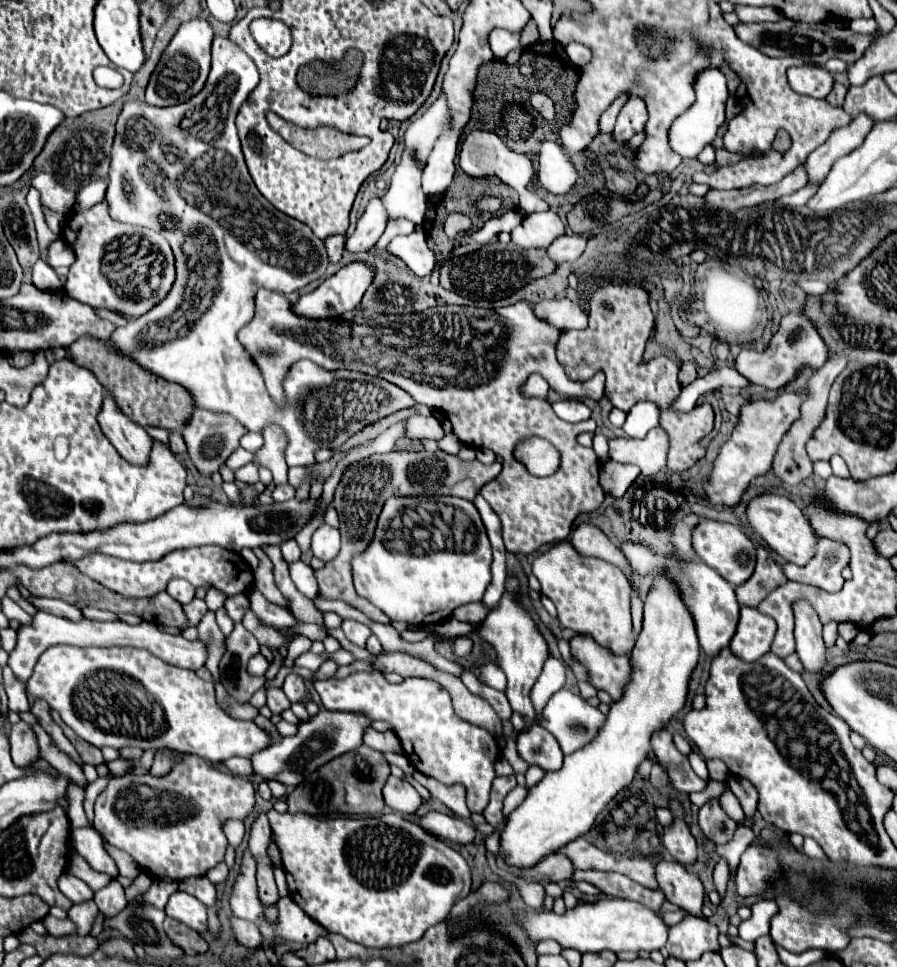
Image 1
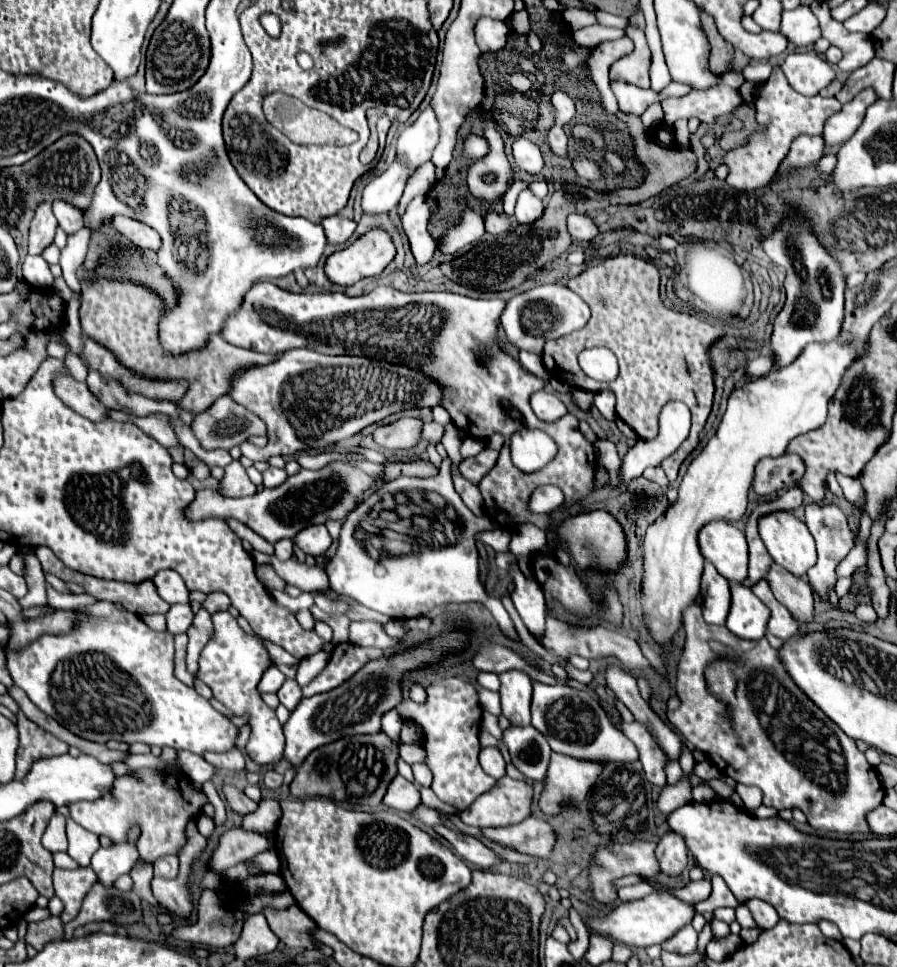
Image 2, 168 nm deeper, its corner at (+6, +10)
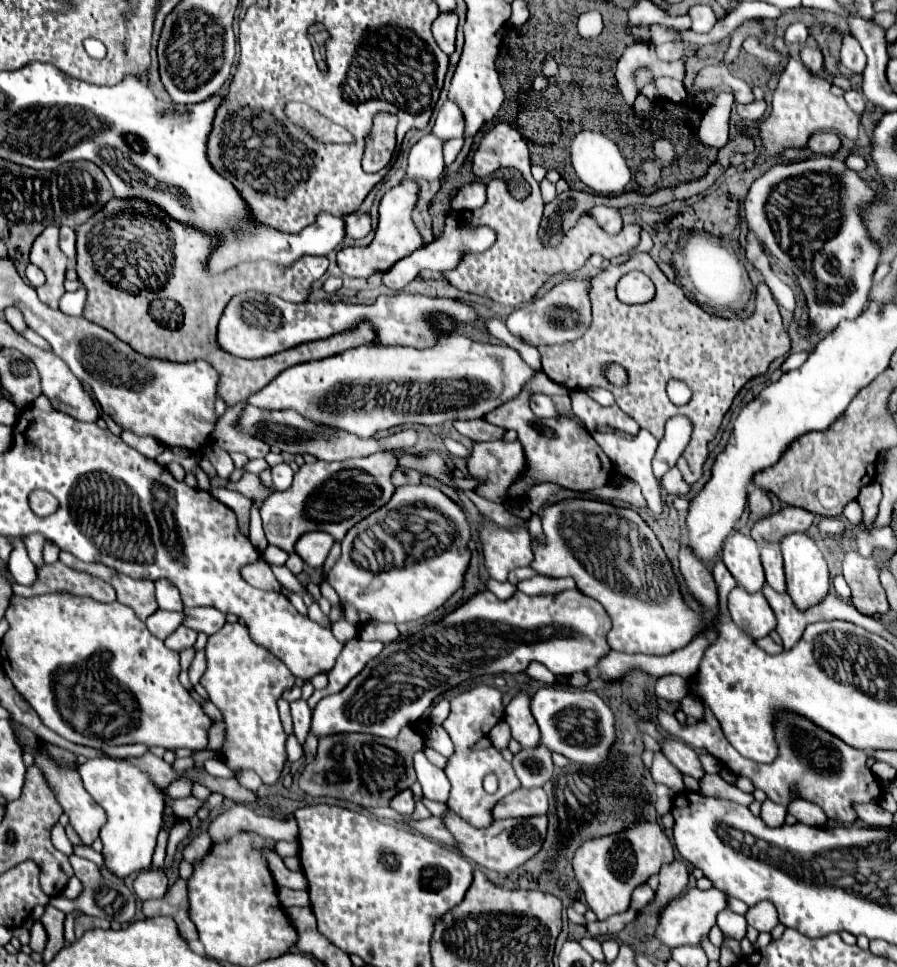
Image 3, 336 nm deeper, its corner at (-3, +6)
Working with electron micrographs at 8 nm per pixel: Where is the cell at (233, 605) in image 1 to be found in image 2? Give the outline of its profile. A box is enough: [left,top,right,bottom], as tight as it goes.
[201,592,229,614]

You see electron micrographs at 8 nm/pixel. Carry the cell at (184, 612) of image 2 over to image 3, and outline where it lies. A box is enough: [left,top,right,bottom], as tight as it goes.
[166,626,196,652]

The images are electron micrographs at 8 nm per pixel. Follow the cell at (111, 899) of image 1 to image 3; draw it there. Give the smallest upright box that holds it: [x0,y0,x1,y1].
[78,760,164,878]

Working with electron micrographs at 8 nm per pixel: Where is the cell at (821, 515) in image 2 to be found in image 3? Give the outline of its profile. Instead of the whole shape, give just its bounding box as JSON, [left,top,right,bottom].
[818,518,846,536]

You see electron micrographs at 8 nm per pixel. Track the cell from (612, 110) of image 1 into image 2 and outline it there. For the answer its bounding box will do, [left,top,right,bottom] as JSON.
[611,26,651,88]

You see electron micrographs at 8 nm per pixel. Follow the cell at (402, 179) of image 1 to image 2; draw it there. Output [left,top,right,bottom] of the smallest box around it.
[397,108,439,166]

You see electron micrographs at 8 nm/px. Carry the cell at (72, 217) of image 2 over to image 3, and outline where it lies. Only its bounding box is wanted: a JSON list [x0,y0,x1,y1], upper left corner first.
[60,226,76,260]

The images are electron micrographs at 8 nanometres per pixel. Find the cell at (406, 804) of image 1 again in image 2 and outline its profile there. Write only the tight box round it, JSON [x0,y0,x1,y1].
[383,776,421,812]

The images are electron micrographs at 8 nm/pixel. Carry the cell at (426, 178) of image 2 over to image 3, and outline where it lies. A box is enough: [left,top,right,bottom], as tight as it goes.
[443,138,464,166]

